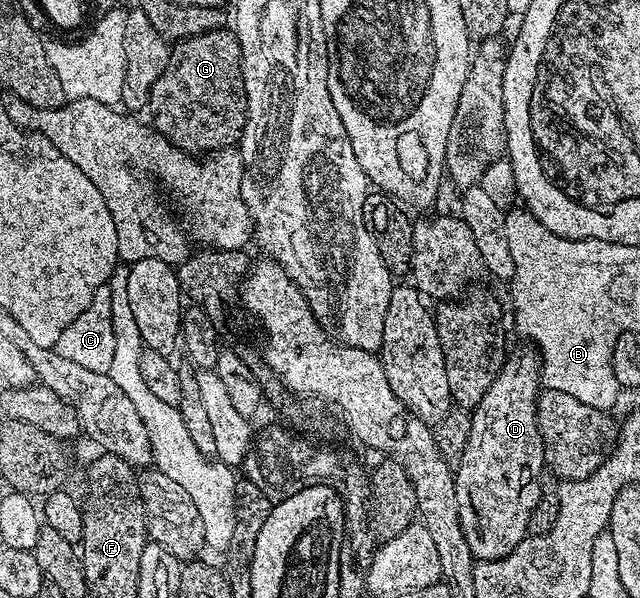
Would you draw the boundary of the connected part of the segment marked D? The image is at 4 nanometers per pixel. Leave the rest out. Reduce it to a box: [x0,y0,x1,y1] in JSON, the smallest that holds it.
[454,345,546,561]

